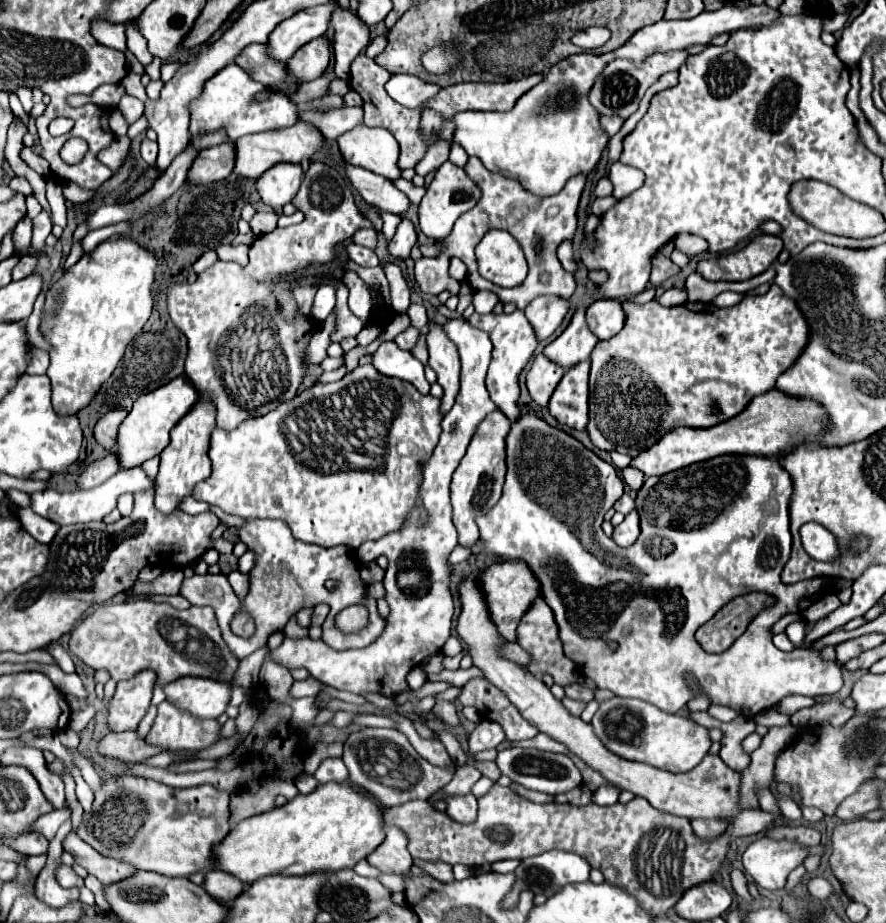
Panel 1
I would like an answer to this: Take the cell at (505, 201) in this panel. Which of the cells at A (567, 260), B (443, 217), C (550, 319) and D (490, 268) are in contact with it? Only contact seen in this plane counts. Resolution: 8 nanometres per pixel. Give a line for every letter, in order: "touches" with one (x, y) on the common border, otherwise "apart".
A: touches (560, 260)
B: touches (474, 204)
C: touches (546, 294)
D: touches (518, 245)

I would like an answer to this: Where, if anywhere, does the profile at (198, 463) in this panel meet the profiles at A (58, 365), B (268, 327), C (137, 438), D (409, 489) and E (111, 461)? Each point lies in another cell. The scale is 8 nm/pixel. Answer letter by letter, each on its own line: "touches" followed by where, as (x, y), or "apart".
A: apart
B: touches (214, 409)
C: touches (175, 425)
D: touches (210, 463)
E: apart

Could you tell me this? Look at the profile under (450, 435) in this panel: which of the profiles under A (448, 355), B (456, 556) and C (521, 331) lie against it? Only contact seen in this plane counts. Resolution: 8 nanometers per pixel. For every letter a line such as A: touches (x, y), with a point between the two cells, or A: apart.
A: touches (460, 367)
B: touches (450, 553)
C: touches (489, 361)

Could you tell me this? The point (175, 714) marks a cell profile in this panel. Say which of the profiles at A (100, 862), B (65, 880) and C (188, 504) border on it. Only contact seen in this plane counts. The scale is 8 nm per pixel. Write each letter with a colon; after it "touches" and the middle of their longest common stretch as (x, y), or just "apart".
A: apart
B: apart
C: apart

